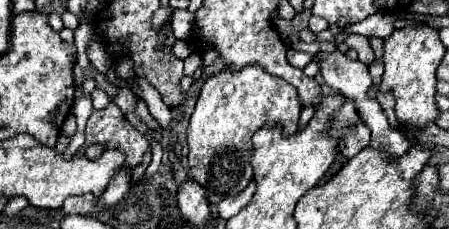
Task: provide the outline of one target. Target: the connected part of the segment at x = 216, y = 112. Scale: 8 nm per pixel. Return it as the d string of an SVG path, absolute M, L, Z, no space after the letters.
M258 65L240 71L220 71L212 75L200 91L196 109L188 125L188 165L192 177L204 187L206 199L214 205L238 195L252 179L252 135L266 123L280 123L282 135L298 131L300 101L296 89L284 79L268 75Z

